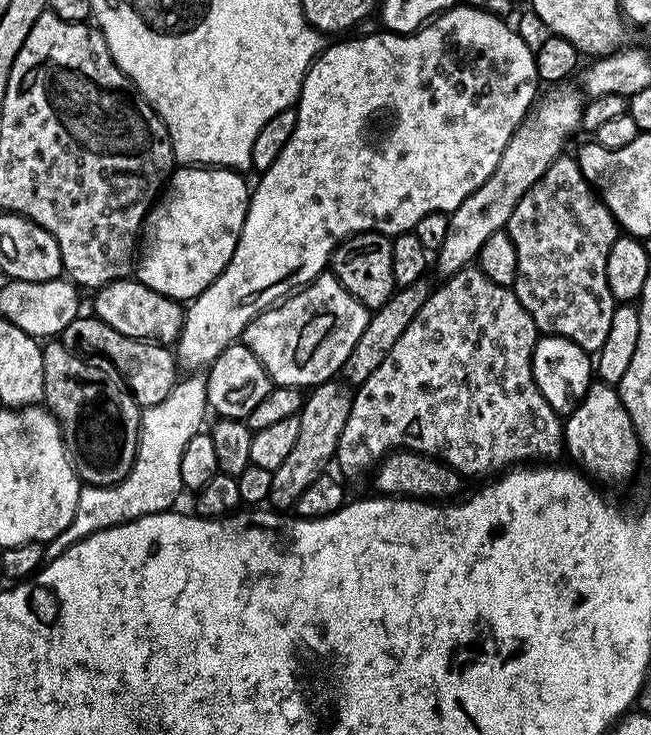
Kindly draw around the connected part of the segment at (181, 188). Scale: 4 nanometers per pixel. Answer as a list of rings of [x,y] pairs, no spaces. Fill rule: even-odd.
[[[180,166],[168,178],[162,195],[153,204],[144,221],[142,239],[138,244],[138,263],[134,268],[135,279],[141,280],[150,290],[168,296],[172,300],[191,302],[209,288],[226,270],[238,238],[242,234],[244,219],[248,213],[250,184],[239,171],[215,166]]]

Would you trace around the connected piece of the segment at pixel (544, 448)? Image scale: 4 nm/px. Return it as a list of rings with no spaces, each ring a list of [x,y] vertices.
[[[475,266],[458,270],[443,283],[406,326],[402,338],[394,342],[394,350],[386,354],[382,366],[355,389],[350,418],[346,418],[334,457],[341,477],[371,473],[389,452],[402,448],[433,456],[464,478],[492,478],[513,466],[556,462],[565,451],[562,417],[542,398],[532,373],[538,329],[515,291],[490,282]]]

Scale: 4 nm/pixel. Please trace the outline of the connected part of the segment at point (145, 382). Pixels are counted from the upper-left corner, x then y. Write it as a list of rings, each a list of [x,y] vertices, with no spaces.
[[[95,314],[77,316],[74,322],[70,322],[70,326],[66,326],[62,334],[62,342],[75,353],[84,350],[80,349],[84,347],[101,352],[105,356],[103,359],[115,369],[141,409],[162,402],[162,398],[166,398],[166,394],[174,390],[178,379],[178,360],[171,347],[150,340],[130,338],[126,334],[118,334],[114,326],[106,326],[106,322],[99,320]]]

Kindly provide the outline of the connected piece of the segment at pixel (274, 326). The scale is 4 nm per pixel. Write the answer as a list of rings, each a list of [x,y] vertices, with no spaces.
[[[325,270],[305,288],[256,315],[244,327],[242,343],[262,362],[273,385],[308,390],[317,384],[325,384],[343,369],[346,358],[350,358],[350,350],[354,350],[354,342],[358,342],[362,330],[366,330],[369,315],[369,309],[347,292],[331,271]]]

